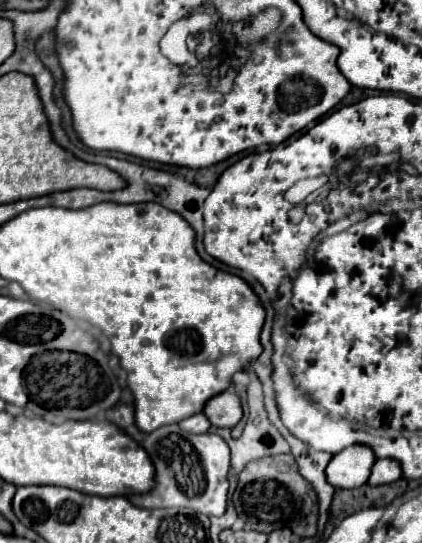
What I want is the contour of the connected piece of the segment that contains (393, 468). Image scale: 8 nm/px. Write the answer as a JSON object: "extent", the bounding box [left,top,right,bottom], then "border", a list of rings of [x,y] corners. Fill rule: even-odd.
{"extent":[368,458,402,484],"border":[[[380,458],[376,460],[376,464],[372,466],[372,474],[370,474],[370,480],[368,484],[388,484],[388,482],[394,482],[402,476],[402,468],[396,460],[392,458]]]}

